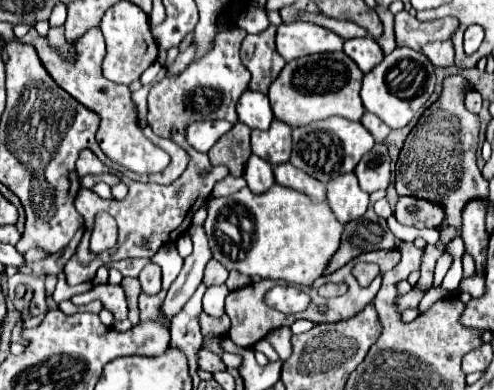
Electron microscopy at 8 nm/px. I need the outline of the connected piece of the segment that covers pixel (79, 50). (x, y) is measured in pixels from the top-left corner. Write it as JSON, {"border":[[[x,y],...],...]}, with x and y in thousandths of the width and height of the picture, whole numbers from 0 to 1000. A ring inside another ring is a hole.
{"border":[[[200,69],[180,74],[168,95],[148,105],[148,126],[152,126],[152,151],[148,156],[123,146],[123,136],[99,115],[95,95],[83,95],[71,74],[63,74],[43,105],[63,110],[75,126],[75,141],[79,141],[87,172],[99,182],[99,192],[111,203],[111,213],[119,223],[140,233],[140,244],[148,244],[160,264],[168,264],[184,285],[200,290],[204,326],[196,336],[196,362],[200,362],[209,392],[217,403],[225,403],[233,418],[241,418],[241,423],[249,423],[249,428],[257,428],[273,444],[330,438],[330,428],[342,418],[342,397],[330,382],[314,377],[285,341],[281,285],[277,285],[277,269],[265,249],[261,223],[257,218],[237,218],[237,213],[217,208],[209,197],[204,162],[209,162],[209,146],[213,146],[213,110],[209,110],[209,90],[204,90]]]}

